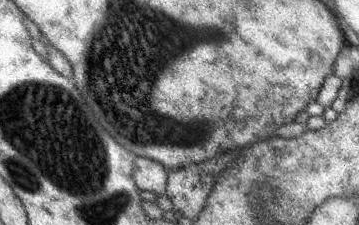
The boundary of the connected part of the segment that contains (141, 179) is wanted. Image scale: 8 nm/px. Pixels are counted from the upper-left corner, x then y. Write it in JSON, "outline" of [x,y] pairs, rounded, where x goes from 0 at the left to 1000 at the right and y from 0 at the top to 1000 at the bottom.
{"outline":[[[379,698],[370,791],[390,844],[454,871],[462,862],[471,756],[426,711]]]}

